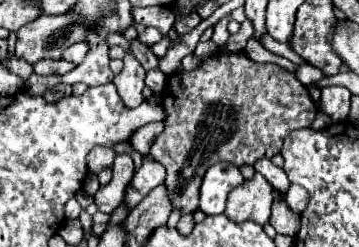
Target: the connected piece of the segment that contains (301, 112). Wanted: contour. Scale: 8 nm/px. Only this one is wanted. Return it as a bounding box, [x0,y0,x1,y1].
[150,49,318,213]

